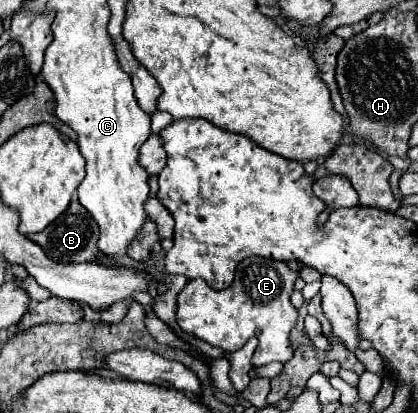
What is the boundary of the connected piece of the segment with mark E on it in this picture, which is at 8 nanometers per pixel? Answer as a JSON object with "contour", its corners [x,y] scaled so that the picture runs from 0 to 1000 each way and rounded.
{"contour":[[[620,620],[586,625],[581,634],[567,639],[557,688],[538,702],[510,702],[486,673],[452,678],[447,692],[423,717],[423,785],[438,794],[438,804],[462,809],[476,823],[490,823],[519,843],[543,847],[543,852],[572,847],[600,814],[615,814],[620,838],[610,847],[610,881],[605,886],[624,886],[624,881],[644,881],[644,877],[677,877],[682,881],[687,872],[701,867],[691,804],[706,789],[711,751],[701,746],[691,722],[701,712],[701,692],[706,692],[711,673],[715,673],[715,659],[696,654],[682,634],[620,625]]]}

